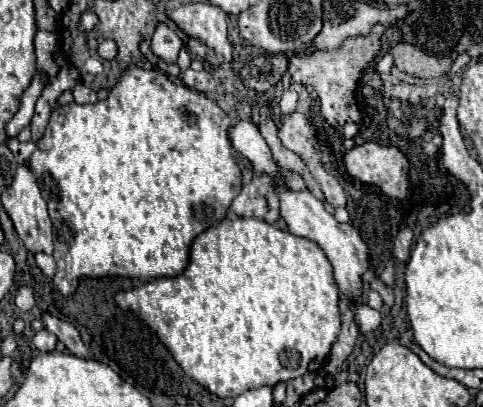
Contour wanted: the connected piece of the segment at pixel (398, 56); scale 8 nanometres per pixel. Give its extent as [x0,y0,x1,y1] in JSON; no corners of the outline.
[392,44,452,78]

